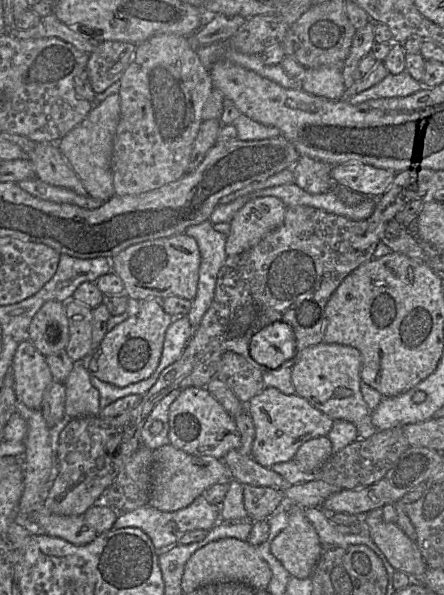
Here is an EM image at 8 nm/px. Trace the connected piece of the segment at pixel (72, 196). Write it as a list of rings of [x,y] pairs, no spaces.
[[[38,178],[23,180],[17,182],[17,184],[32,196],[55,203],[72,204],[89,210],[98,208],[104,203],[103,200],[94,199],[90,196],[81,196],[64,187],[49,185]]]

